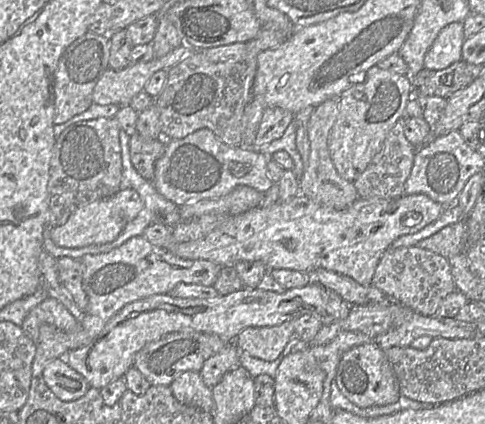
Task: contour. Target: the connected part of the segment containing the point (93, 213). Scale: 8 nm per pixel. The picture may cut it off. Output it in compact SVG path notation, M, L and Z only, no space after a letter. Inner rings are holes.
M133 189L120 190L111 197L96 200L75 210L64 225L50 228L53 242L61 247L81 248L114 241L128 222L143 209L144 202Z

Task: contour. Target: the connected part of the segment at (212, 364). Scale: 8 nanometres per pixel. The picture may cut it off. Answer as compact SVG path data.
M232 341L219 353L208 358L199 372L203 382L210 389L217 385L227 372L240 365L239 353L235 341Z

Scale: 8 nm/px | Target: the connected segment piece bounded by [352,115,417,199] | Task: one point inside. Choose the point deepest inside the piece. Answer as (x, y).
(385, 176)

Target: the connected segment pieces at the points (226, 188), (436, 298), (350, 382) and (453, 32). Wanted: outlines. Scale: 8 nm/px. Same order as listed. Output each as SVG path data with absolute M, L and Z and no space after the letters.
M200 129L183 139L168 141L164 154L156 161L153 185L177 206L203 199L217 199L238 186L249 186L265 193L276 185L269 177L269 157L252 148L230 147L209 129Z
M389 246L376 267L370 285L379 289L390 300L422 316L435 316L442 301L456 290L449 260L418 246L396 249Z
M371 342L355 346L342 355L334 381L341 393L361 408L393 404L401 397L398 381L384 350Z
M462 22L451 23L444 27L425 54L424 68L443 70L462 60L462 45L465 40Z

